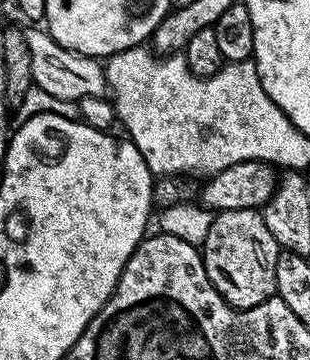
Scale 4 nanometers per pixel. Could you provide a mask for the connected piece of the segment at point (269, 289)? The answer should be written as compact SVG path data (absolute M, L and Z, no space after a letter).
M259 209L216 212L201 252L203 266L213 287L235 309L252 309L276 296L277 259L281 250L269 227L265 227Z

